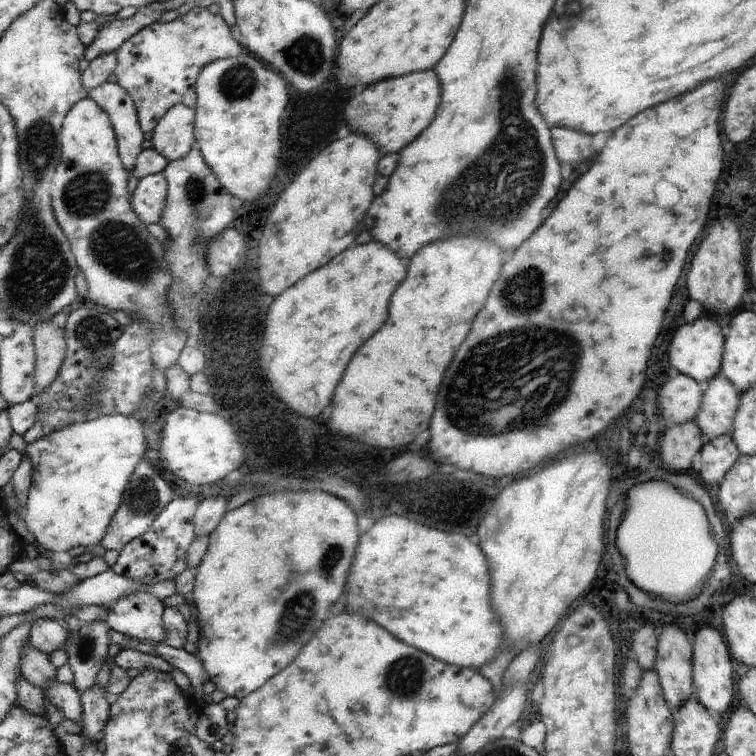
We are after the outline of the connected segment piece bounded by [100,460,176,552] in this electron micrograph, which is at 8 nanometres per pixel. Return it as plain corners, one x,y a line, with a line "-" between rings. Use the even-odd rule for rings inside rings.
143,460
140,468
132,478
123,505
115,514
110,529
100,544
105,550
114,549
121,552
129,542
135,541
138,537
143,537
147,533
147,530
150,530
151,526
154,525
159,514
162,514
164,507
175,498
176,488
173,484
165,480
163,474
157,472
149,462

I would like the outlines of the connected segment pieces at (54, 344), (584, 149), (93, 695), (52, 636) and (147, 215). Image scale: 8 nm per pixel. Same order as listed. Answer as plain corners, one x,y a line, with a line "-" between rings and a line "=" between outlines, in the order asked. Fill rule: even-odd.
59,318
33,328
38,362
36,363
36,386
34,398
44,394
58,378
66,356
66,337
=
550,127
549,130
557,158
563,163
570,162
574,168
575,164
579,164
592,154
589,151
590,136
587,134
561,127
=
96,683
87,692
80,694
80,700
84,707
84,732
87,737
101,742
104,727
111,715
112,699
105,687
=
37,619
30,634
30,646
47,655
65,649
71,636
66,624
56,619
=
163,173
153,174
139,179
132,194
132,206
143,223
162,222
162,213
168,196
168,181

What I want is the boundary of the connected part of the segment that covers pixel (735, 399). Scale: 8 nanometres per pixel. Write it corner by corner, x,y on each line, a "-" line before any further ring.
718,373
710,382
699,383
703,397
700,410
692,422
709,441
730,436
733,420
739,407
740,393

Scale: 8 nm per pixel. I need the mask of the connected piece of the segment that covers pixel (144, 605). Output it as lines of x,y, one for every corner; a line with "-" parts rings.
146,593
128,595
121,601
113,603
109,610
110,614
105,622
107,622
111,630
122,633
131,639
153,641
155,646
167,642
167,632
165,632
165,626
163,626
165,624
163,622
165,606
153,596

